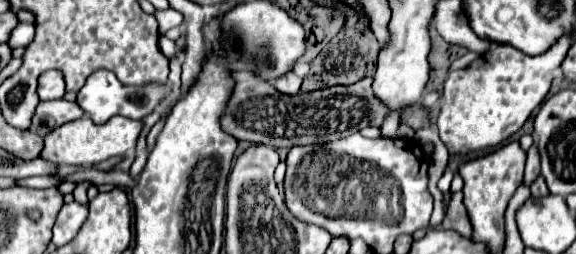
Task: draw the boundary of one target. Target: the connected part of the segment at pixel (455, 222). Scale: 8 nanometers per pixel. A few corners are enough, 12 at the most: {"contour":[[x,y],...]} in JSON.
{"contour":[[452,192],[444,220],[436,230],[450,228],[472,236],[462,192]]}

